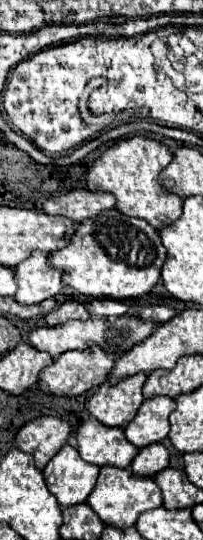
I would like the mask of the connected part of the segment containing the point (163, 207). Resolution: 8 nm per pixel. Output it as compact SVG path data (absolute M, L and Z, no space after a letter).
M142 135L122 139L112 147L108 147L102 153L102 157L90 167L88 179L86 179L88 189L92 193L98 193L98 191L112 193L116 197L116 209L122 215L140 217L160 231L162 227L174 223L182 215L182 199L174 193L168 193L158 183L160 171L170 161L172 161L172 153L168 151L168 147L154 139L142 137Z

